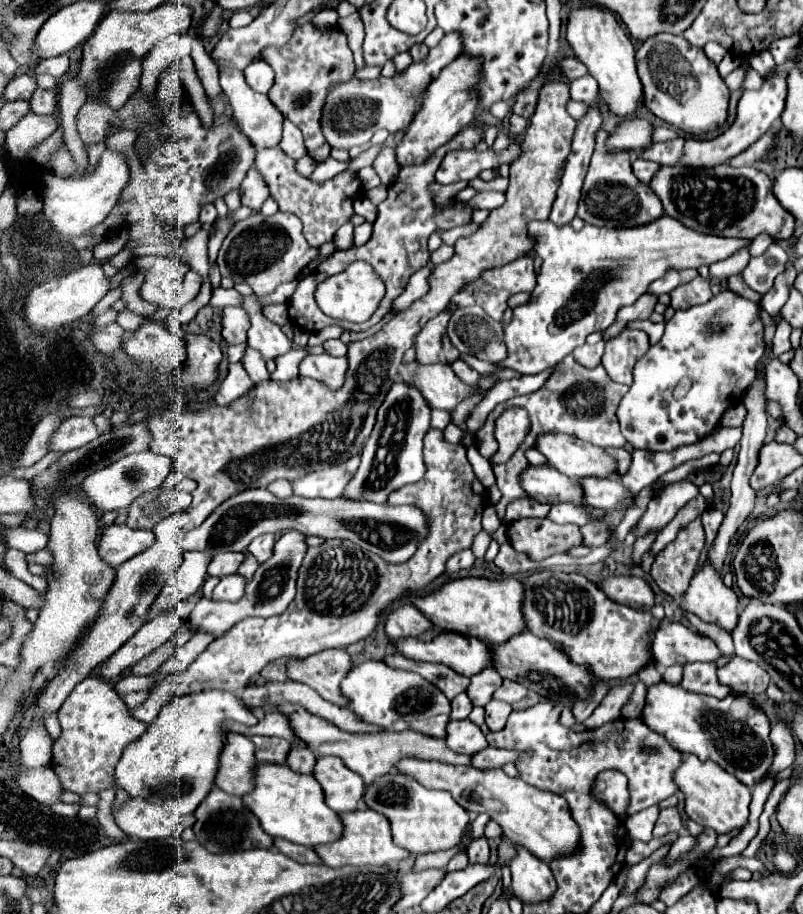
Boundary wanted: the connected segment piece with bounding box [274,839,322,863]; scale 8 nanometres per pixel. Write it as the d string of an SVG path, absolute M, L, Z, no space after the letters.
M274 839L274 847L298 863L322 863L318 853L310 847L304 847L304 845L286 841L286 839Z

